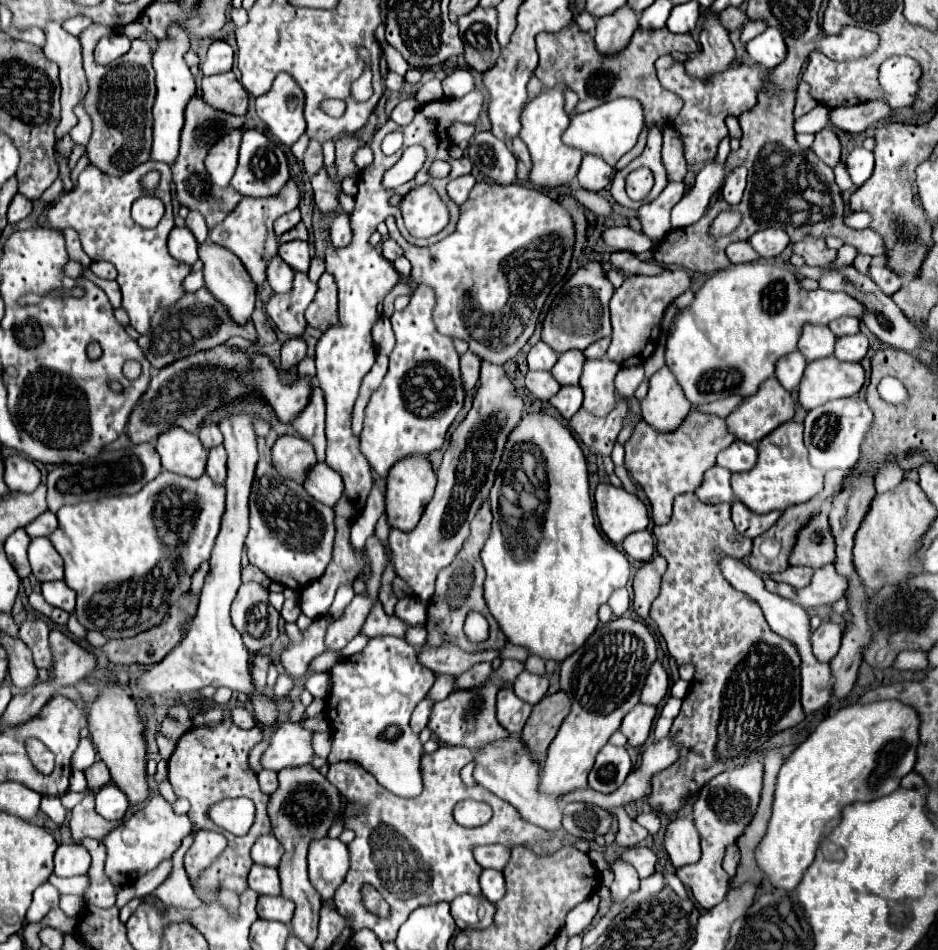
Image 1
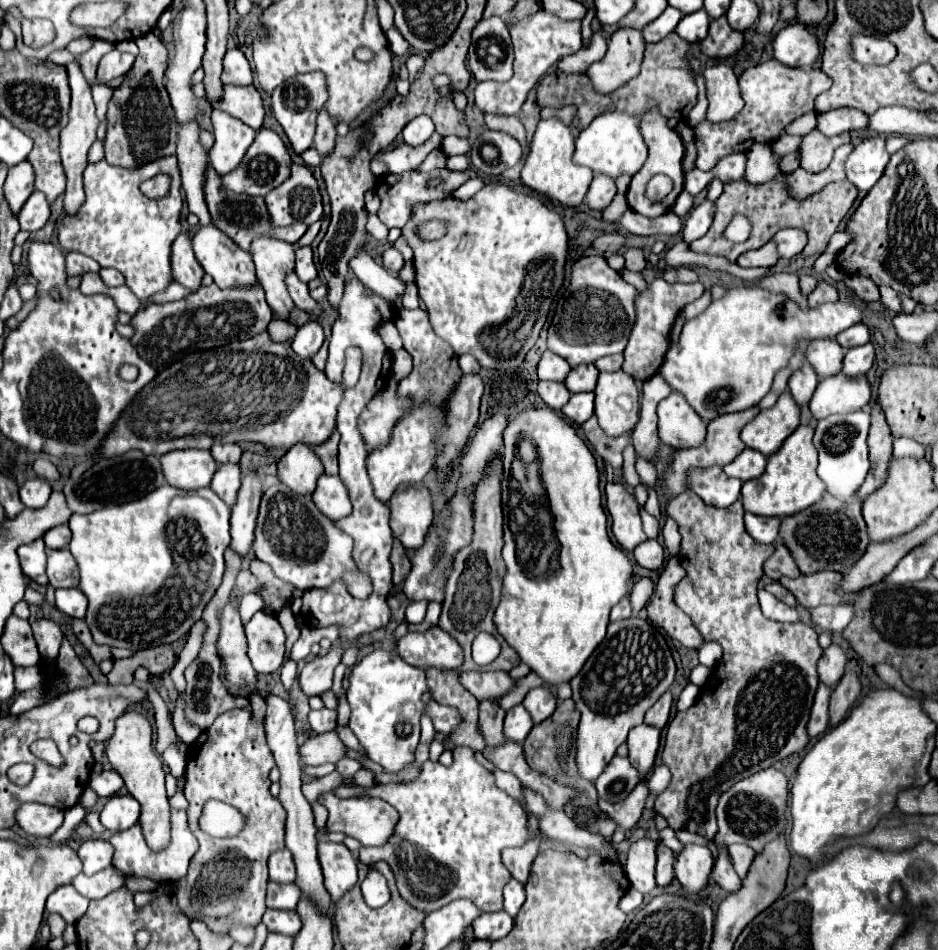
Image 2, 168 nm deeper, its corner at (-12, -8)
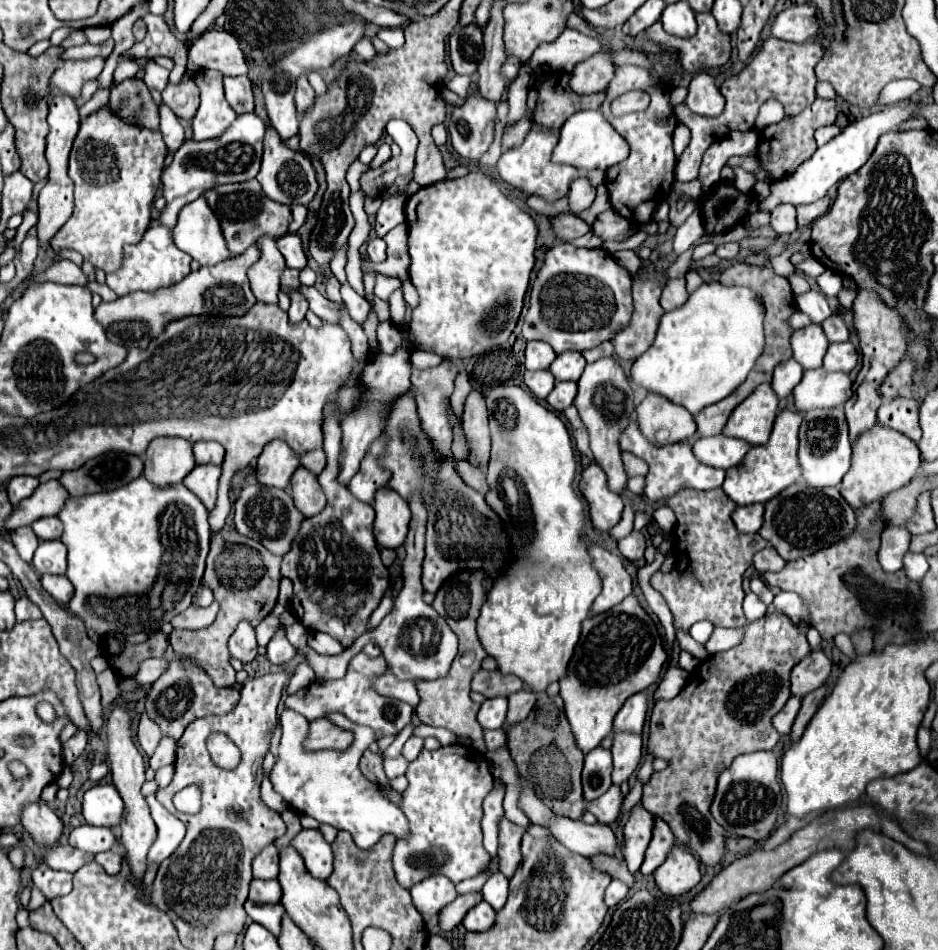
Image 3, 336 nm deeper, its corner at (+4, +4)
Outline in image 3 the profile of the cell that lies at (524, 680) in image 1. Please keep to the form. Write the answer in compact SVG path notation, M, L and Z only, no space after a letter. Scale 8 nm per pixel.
M520 690L520 692L514 692L512 696L508 696L508 716L506 716L506 724L512 726L512 724L518 724L520 720L526 720L530 710L534 708L536 704L536 694L530 692L530 690Z

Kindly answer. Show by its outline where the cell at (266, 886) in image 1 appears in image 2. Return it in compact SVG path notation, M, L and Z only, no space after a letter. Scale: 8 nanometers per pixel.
M268 882L268 898L266 906L268 908L280 908L280 910L294 910L302 892L296 888L296 884L276 884Z

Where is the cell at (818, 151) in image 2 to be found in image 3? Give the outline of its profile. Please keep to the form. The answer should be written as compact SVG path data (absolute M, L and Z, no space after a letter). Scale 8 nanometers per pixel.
M816 98L814 104L810 108L806 108L804 112L800 112L798 116L786 121L785 126L780 124L772 124L768 128L762 130L762 138L758 144L758 152L756 158L760 162L760 166L770 174L772 182L778 182L786 176L790 176L792 172L796 172L796 168L806 162L814 152L816 152L816 140L814 140L814 132L820 126L828 126L834 124L836 120L836 102L834 100L824 100L824 98Z

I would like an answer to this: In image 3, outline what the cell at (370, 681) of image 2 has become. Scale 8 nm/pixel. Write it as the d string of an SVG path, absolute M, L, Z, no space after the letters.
M362 652L356 654L356 658L350 662L350 668L342 680L314 680L306 688L298 690L296 694L286 698L286 708L302 714L306 720L318 720L328 716L330 712L340 712L354 724L364 724L376 730L378 738L382 736L396 736L406 724L410 724L414 708L410 704L404 704L396 698L380 696L372 690L372 676L378 676L386 670L386 662L382 656L378 658L366 658Z

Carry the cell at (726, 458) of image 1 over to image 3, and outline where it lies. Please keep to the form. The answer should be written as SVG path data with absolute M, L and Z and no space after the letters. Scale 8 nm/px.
M720 434L720 436L708 436L708 438L696 440L692 450L700 462L704 462L712 468L728 470L744 460L746 452L750 450L750 444L744 440L728 438L728 436Z

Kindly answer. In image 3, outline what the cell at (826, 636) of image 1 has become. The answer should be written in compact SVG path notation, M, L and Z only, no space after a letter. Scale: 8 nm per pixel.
M812 650L802 662L798 662L790 676L790 692L792 696L804 698L808 692L820 688L832 670L832 662L822 650Z

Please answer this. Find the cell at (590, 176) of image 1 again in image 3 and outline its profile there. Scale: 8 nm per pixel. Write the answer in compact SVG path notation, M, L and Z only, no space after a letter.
M580 176L572 182L570 194L568 194L568 206L574 214L590 208L594 198L596 198L596 188L586 180L586 176Z

